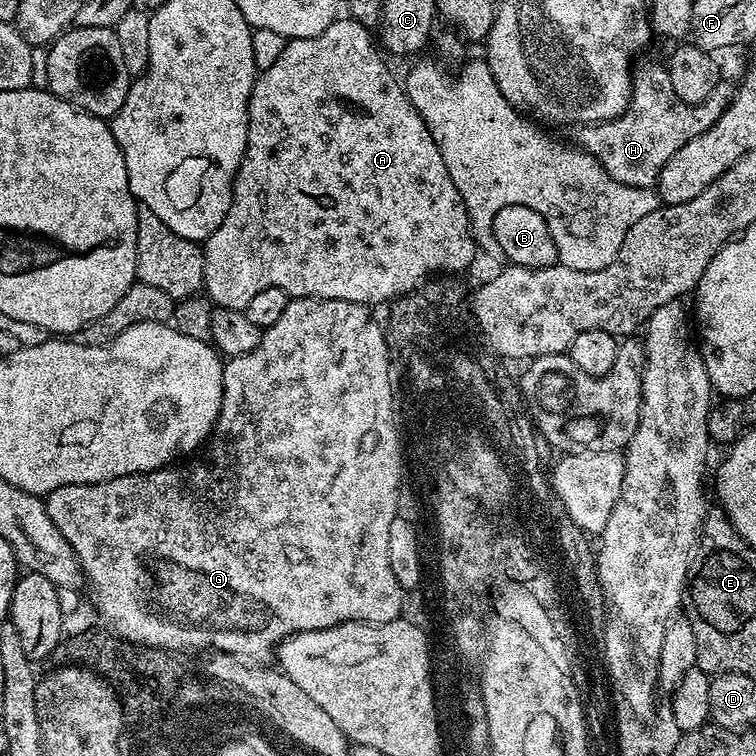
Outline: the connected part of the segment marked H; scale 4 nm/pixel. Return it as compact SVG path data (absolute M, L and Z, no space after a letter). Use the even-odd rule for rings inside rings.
M656 60L637 63L632 74L632 97L622 115L615 120L603 120L601 124L590 124L579 129L575 143L601 164L618 182L635 188L652 188L660 179L662 166L686 146L698 134L706 134L710 126L722 118L732 104L733 85L721 78L718 86L710 90L710 98L697 104L687 104L674 94L670 86L667 67Z

